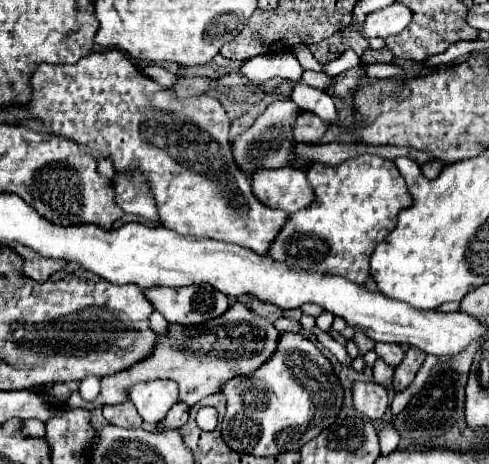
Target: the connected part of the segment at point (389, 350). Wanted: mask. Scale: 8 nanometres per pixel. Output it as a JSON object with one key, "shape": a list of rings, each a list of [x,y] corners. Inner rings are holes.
{"shape":[[[377,343],[375,353],[377,353],[377,357],[381,357],[391,367],[397,367],[405,357],[405,351],[395,343]]]}

